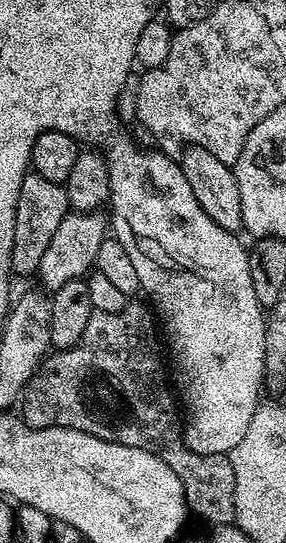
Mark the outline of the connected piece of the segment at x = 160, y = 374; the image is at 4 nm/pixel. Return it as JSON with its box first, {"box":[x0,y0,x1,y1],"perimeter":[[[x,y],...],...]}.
{"box":[20,302,236,525],"perimeter":[[[131,302],[125,309],[116,313],[95,311],[88,325],[84,325],[84,337],[80,337],[76,346],[51,354],[41,364],[40,370],[26,386],[20,400],[21,418],[31,427],[71,427],[77,431],[87,431],[90,435],[98,435],[101,439],[111,439],[113,443],[147,449],[155,446],[154,439],[170,439],[160,448],[160,454],[172,469],[172,473],[180,477],[189,510],[206,511],[207,517],[214,525],[233,524],[236,477],[232,473],[230,460],[225,455],[196,453],[182,440],[184,431],[180,426],[179,412],[177,415],[170,408],[176,403],[176,399],[172,394],[171,384],[170,387],[166,384],[162,355],[158,352],[157,341],[154,340],[156,319],[151,308],[146,307]]]}

